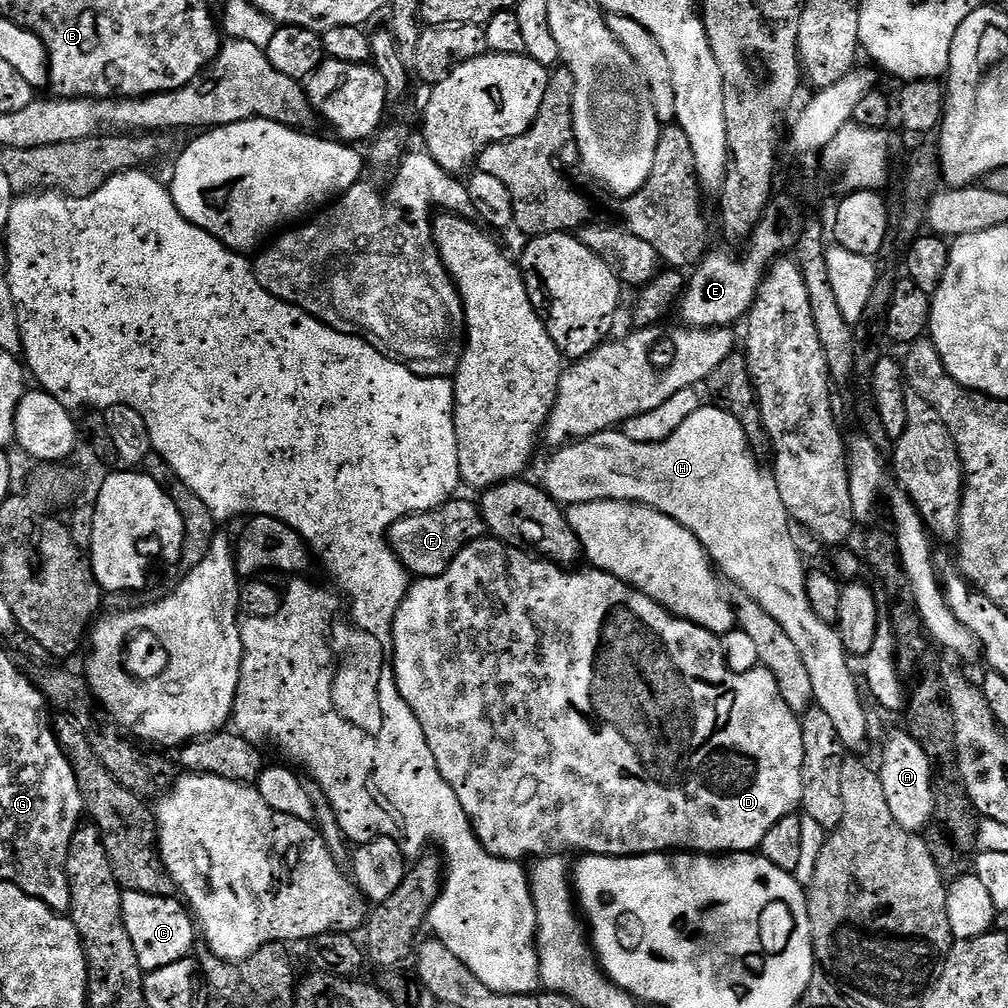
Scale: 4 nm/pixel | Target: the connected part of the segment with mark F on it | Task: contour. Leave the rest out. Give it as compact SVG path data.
M453 498L441 508L429 512L404 516L392 524L388 531L388 547L413 577L441 576L465 546L485 535L484 519L479 507L473 501L471 504L468 500L460 499Z

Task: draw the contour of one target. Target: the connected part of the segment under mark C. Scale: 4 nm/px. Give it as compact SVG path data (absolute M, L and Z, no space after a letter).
M144 891L124 892L122 914L126 922L126 934L130 934L130 942L134 942L134 954L138 954L138 966L145 973L150 973L168 966L170 962L185 959L196 940L198 944L198 928L191 911L179 899L176 901L168 896L151 896Z

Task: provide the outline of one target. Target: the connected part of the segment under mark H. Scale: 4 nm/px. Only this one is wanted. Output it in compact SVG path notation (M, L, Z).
M702 406L698 410L694 410L694 414L690 414L690 418L686 418L686 422L682 422L682 426L678 426L678 430L674 430L674 434L670 434L670 438L666 438L657 444L643 444L642 442L634 442L630 438L624 436L623 431L609 430L599 432L597 436L591 436L585 440L578 440L564 447L555 449L551 453L552 457L548 460L548 465L544 468L544 480L542 479L542 487L544 491L549 492L556 501L562 506L571 506L581 504L582 502L594 502L595 500L628 500L632 504L645 504L654 510L658 510L662 514L666 514L670 518L674 518L674 522L678 522L682 526L686 526L694 534L694 538L698 538L708 555L712 557L712 563L725 577L729 576L734 580L745 592L744 594L751 600L758 602L760 606L776 622L782 626L782 630L786 630L786 634L794 642L794 647L798 650L798 654L802 654L802 662L806 665L806 670L810 673L810 686L814 686L814 694L812 695L815 707L826 710L827 716L834 721L834 727L838 730L838 734L842 737L845 749L860 750L864 743L868 740L868 712L864 709L864 704L860 701L860 688L858 676L852 673L852 668L848 665L850 661L849 653L844 651L844 643L840 637L839 631L833 625L827 624L822 618L814 612L810 598L807 597L807 575L806 560L800 555L795 548L793 539L790 538L788 521L790 519L786 506L782 502L782 494L778 494L778 482L775 475L771 471L768 472L762 465L756 461L756 456L752 453L752 448L748 445L748 432L745 421L739 420L734 414L730 414L724 408L719 406Z

